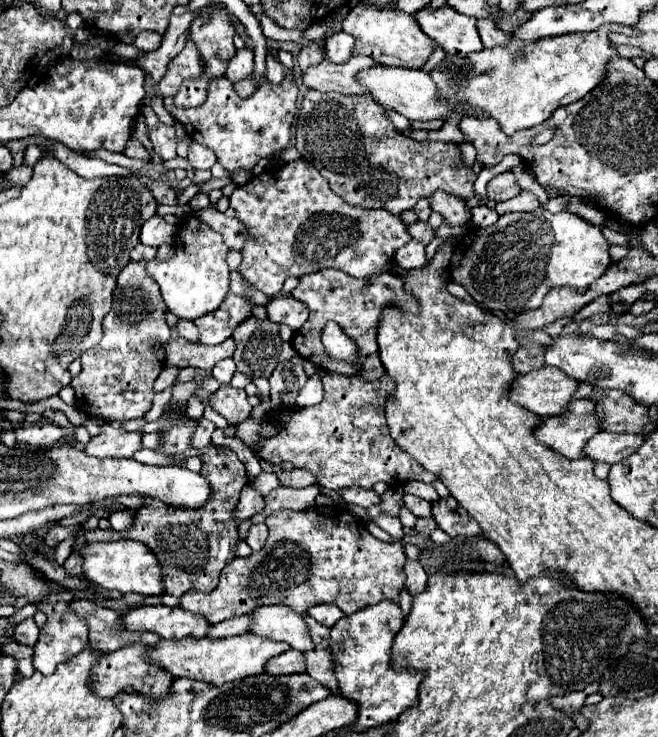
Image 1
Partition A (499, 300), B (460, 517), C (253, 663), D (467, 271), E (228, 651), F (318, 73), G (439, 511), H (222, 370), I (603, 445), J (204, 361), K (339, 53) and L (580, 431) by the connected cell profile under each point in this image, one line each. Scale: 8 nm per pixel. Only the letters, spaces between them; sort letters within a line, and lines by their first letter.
A D
B G
C E
F
H
I
J
K
L

